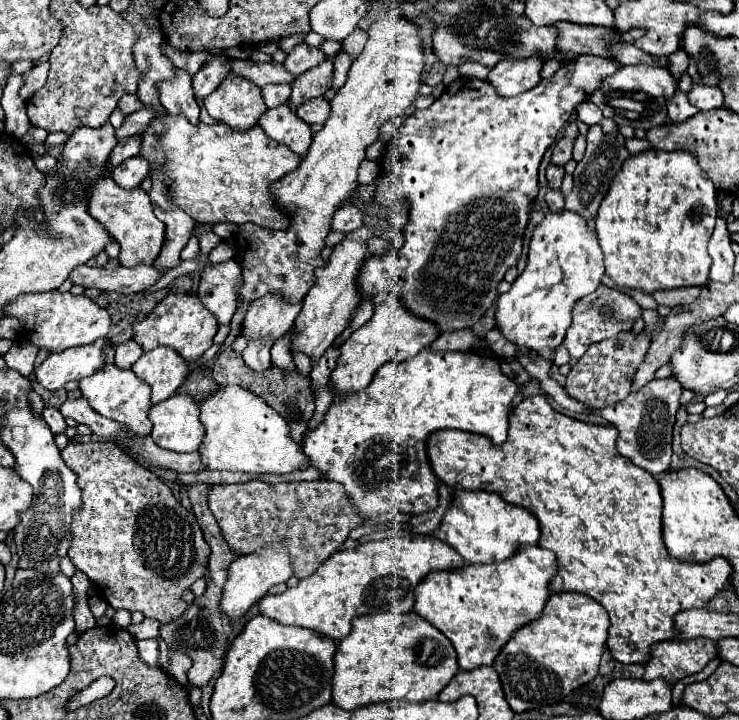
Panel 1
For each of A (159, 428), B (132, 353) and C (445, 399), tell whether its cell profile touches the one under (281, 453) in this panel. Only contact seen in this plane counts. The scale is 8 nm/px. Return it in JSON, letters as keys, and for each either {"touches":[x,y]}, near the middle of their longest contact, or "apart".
{"A":{"touches":[202,424]},"B":"apart","C":{"touches":[305,454]}}

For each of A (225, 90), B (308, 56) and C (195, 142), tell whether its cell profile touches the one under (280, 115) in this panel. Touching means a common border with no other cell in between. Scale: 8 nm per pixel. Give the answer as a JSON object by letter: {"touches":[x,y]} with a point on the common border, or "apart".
{"A":{"touches":[262,115]},"B":"apart","C":{"touches":[278,141]}}

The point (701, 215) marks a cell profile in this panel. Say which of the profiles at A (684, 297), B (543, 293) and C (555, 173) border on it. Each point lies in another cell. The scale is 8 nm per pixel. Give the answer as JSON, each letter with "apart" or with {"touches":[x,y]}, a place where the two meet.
{"A":{"touches":[676,288]},"B":{"touches":[601,251]},"C":"apart"}

